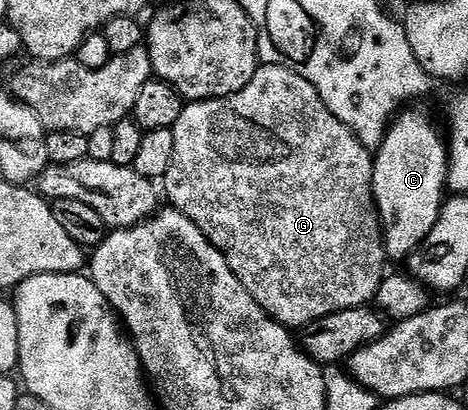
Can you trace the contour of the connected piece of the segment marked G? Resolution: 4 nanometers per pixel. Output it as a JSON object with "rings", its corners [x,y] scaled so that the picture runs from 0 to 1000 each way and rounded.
{"rings":[[[556,156],[553,171],[506,222],[487,237],[459,237],[453,246],[412,246],[393,254],[387,290],[370,315],[370,398],[361,417],[344,434],[344,461],[361,488],[363,507],[387,515],[425,561],[472,612],[481,641],[506,671],[506,680],[541,720],[541,729],[573,763],[585,783],[598,783],[624,807],[739,754],[771,754],[799,737],[814,700],[831,644],[827,607],[818,600],[818,546],[810,541],[810,517],[797,476],[797,407],[801,388],[795,366],[782,363],[767,332],[750,317],[686,241],[673,207],[635,183],[622,168],[598,159]]]}

